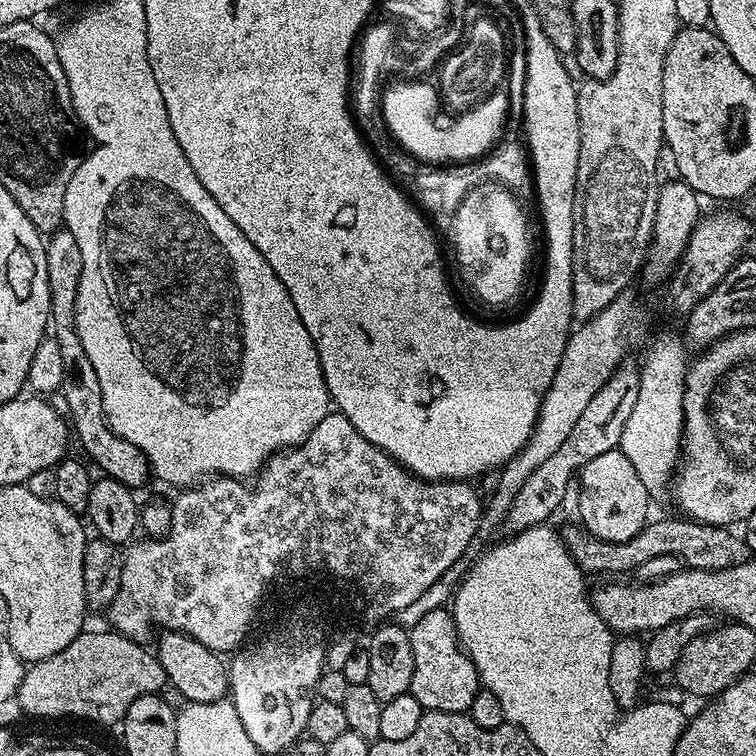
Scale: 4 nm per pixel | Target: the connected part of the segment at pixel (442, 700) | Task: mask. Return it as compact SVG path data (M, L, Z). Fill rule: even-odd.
M447 607L432 608L424 612L416 620L416 625L408 628L410 646L414 654L414 674L412 675L412 687L410 694L418 698L418 702L430 712L462 712L467 713L469 706L474 702L477 692L482 685L480 675L476 673L476 667L467 652L460 646L460 637L456 635L456 623L451 611Z

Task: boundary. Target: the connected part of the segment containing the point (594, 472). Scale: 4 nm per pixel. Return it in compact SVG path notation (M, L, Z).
M619 450L601 454L595 462L581 468L578 473L580 486L579 523L599 539L624 543L638 534L650 520L644 513L646 493L638 470L630 466L630 458Z

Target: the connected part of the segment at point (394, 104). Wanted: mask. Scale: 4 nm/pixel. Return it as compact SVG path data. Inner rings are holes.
M409 79L407 82L398 82L383 93L383 111L385 125L388 127L393 139L409 156L417 156L420 162L428 166L444 166L449 162L472 162L483 157L503 137L508 123L508 93L497 90L488 95L480 104L468 111L459 113L453 124L439 124L436 121L436 107L441 107L442 100L438 95L435 83L427 84L427 79Z

